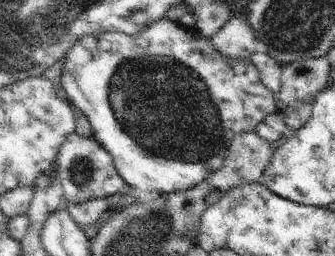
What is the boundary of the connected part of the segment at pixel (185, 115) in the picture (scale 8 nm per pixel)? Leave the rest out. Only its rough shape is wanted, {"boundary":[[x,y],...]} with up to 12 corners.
{"boundary":[[167,16],[85,35],[61,86],[126,187],[186,193],[276,111]]}

